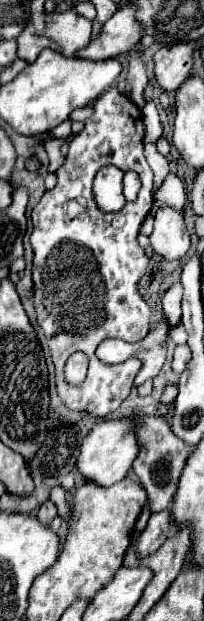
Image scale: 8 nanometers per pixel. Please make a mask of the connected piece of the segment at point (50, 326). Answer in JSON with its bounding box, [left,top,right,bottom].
[32,86,154,416]

